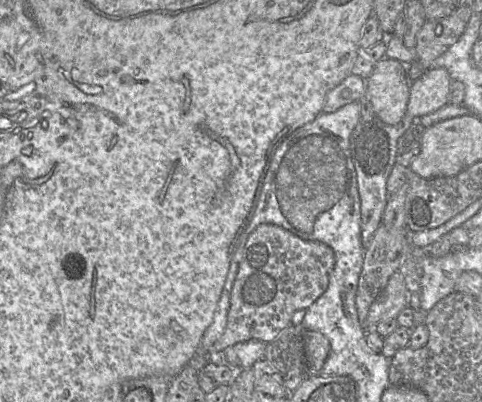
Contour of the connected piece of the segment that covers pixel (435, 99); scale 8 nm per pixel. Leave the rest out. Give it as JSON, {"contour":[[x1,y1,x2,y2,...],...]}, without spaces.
{"contour":[[429,68,419,79,411,81,405,116,417,120,446,106,451,82,452,78,444,68]]}

